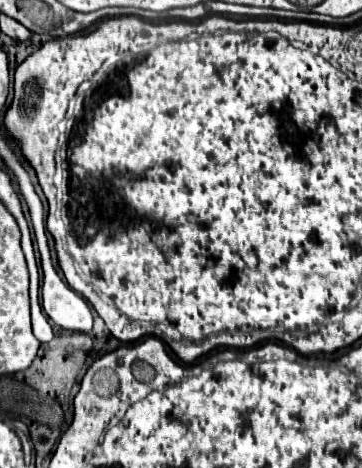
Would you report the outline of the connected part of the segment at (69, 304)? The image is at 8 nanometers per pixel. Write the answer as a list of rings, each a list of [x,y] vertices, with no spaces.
[[[41,290],[43,310],[61,328],[71,332],[89,332],[93,326],[93,316],[87,300],[71,290]]]

